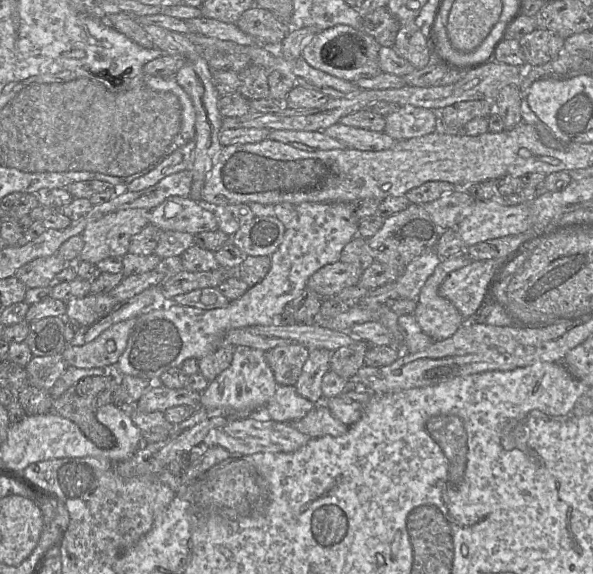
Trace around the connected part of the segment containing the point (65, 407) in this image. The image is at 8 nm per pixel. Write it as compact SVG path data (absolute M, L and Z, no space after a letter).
M108 376L86 377L52 401L55 413L75 423L89 440L106 450L117 443L110 430L97 421L95 405L97 397L109 383Z

